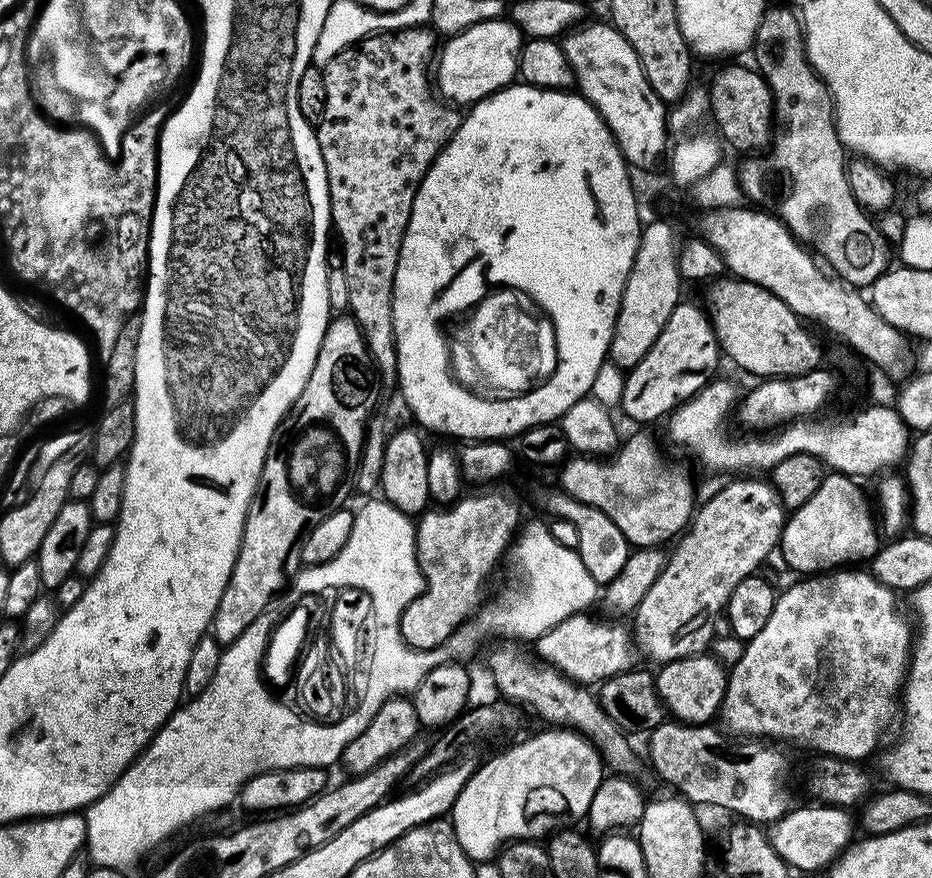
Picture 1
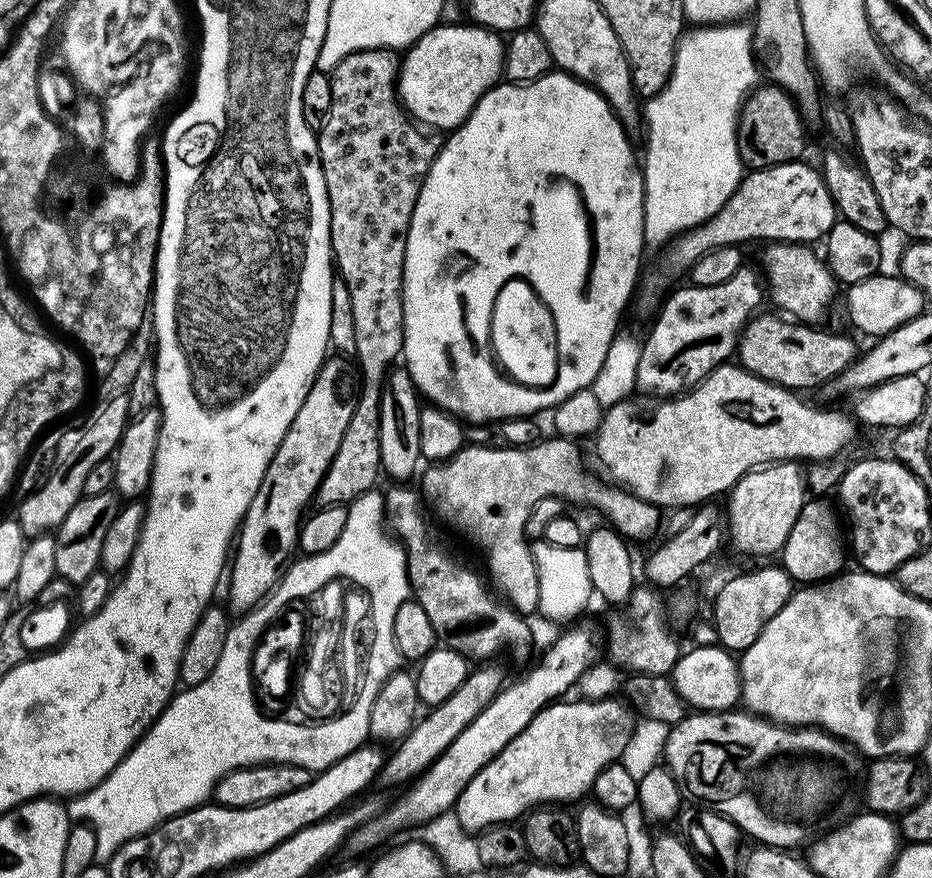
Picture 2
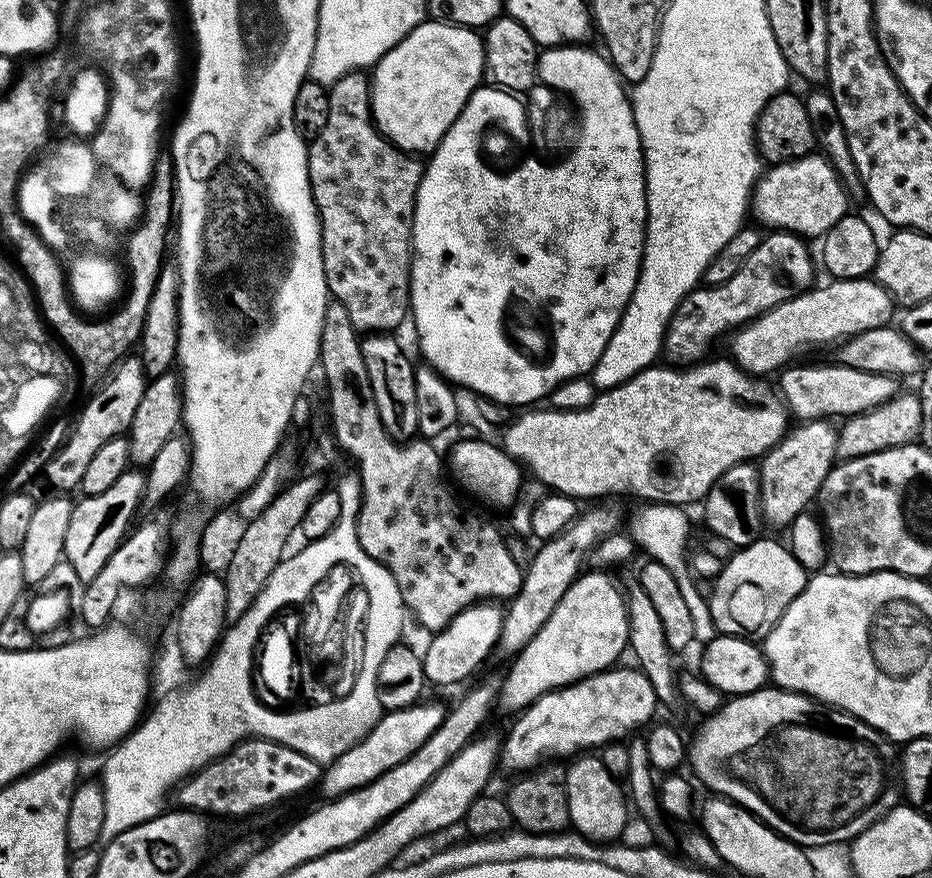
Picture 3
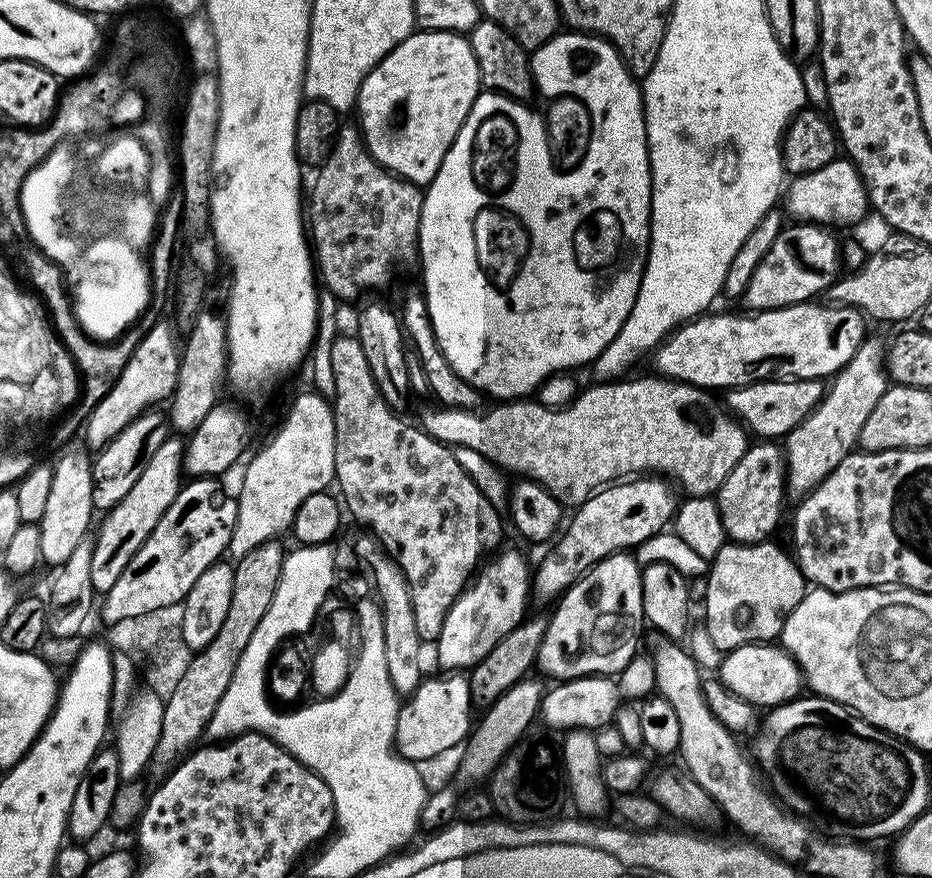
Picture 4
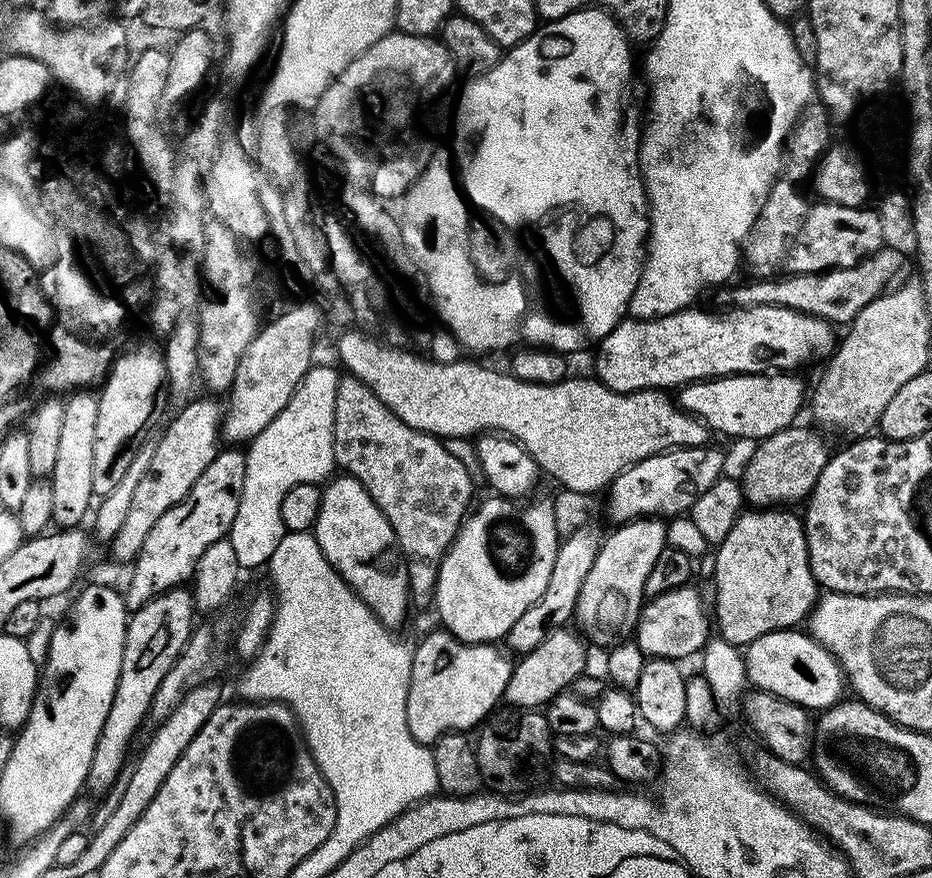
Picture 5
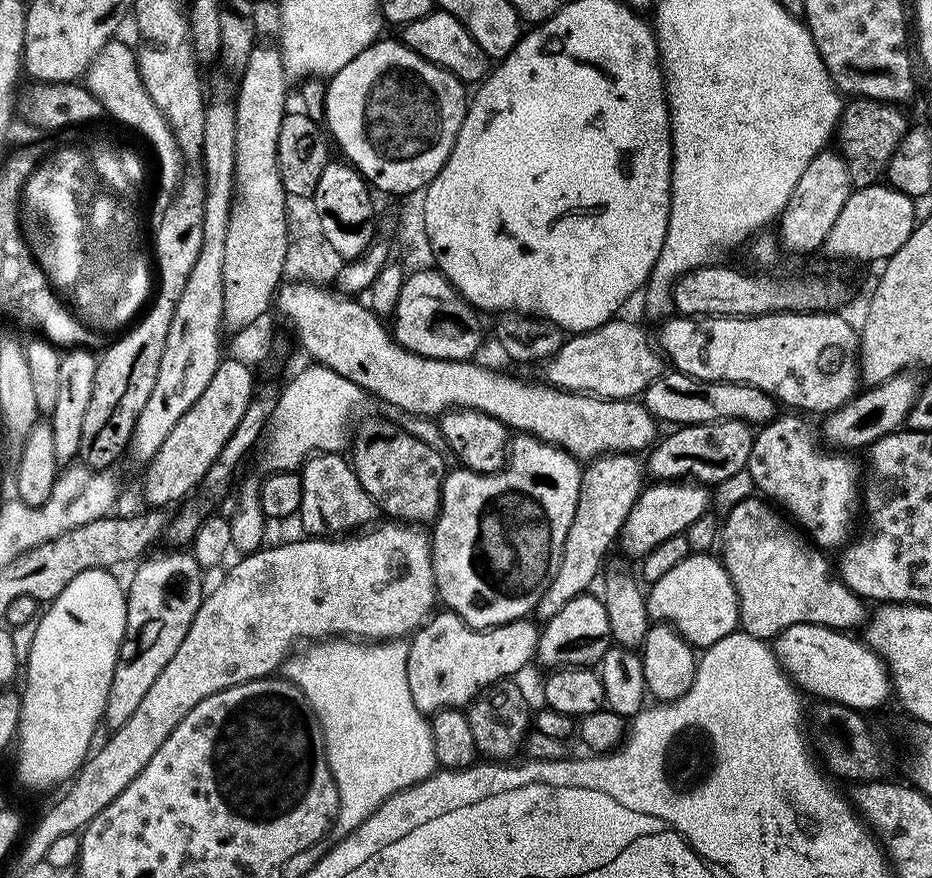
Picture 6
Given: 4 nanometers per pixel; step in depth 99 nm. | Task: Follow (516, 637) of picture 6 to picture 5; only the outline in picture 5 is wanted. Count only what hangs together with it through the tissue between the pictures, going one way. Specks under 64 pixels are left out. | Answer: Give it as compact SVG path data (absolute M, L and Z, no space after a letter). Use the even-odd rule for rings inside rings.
M443 630L430 633L417 646L416 652L414 648L406 718L415 740L431 746L448 732L467 733L468 728L475 729L492 712L490 710L496 703L504 700L514 664L496 648L499 647L495 643L464 644Z

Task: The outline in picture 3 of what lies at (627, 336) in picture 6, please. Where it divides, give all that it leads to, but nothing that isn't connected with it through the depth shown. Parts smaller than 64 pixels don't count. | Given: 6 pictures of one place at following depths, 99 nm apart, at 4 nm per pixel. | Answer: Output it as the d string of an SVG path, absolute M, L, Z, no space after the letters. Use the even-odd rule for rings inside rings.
M872 278L837 280L825 288L813 286L806 292L783 300L768 312L743 325L735 333L731 355L735 363L756 378L764 378L767 372L779 373L799 348L807 344L832 344L843 341L862 330L883 328L889 323L894 309L892 295Z

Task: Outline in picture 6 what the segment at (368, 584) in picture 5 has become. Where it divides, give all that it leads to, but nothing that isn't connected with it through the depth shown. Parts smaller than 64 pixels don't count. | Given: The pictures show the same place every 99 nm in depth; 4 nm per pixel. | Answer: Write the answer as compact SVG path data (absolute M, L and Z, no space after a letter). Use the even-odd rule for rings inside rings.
M321 451L308 456L302 464L302 471L299 473L302 482L302 506L298 521L308 531L305 533L309 537L332 538L337 534L352 534L377 519L376 503L370 498L370 494L366 494L366 490L362 490L362 482L358 482L351 463L342 457L344 456L335 452Z

